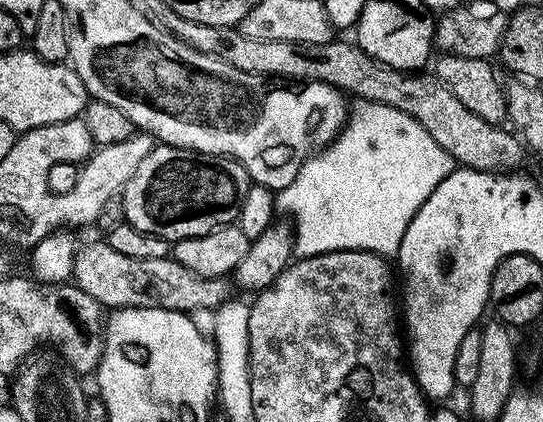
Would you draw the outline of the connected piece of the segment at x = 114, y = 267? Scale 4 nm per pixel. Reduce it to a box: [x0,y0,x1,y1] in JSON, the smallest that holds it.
[71,241,228,313]

